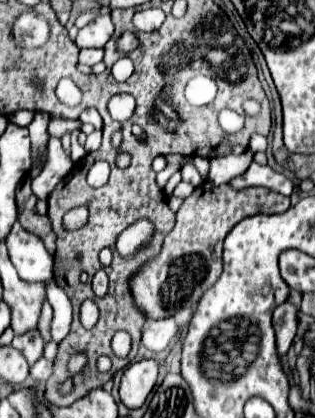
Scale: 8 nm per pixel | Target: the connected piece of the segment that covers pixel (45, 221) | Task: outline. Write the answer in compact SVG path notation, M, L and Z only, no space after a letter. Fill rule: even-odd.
M18 184L16 189L16 200L18 199L18 221L24 229L40 237L47 251L54 256L56 250L56 235L52 230L48 217L36 213L35 206L38 199L31 192L32 190L30 187L24 190L22 186L19 187Z

